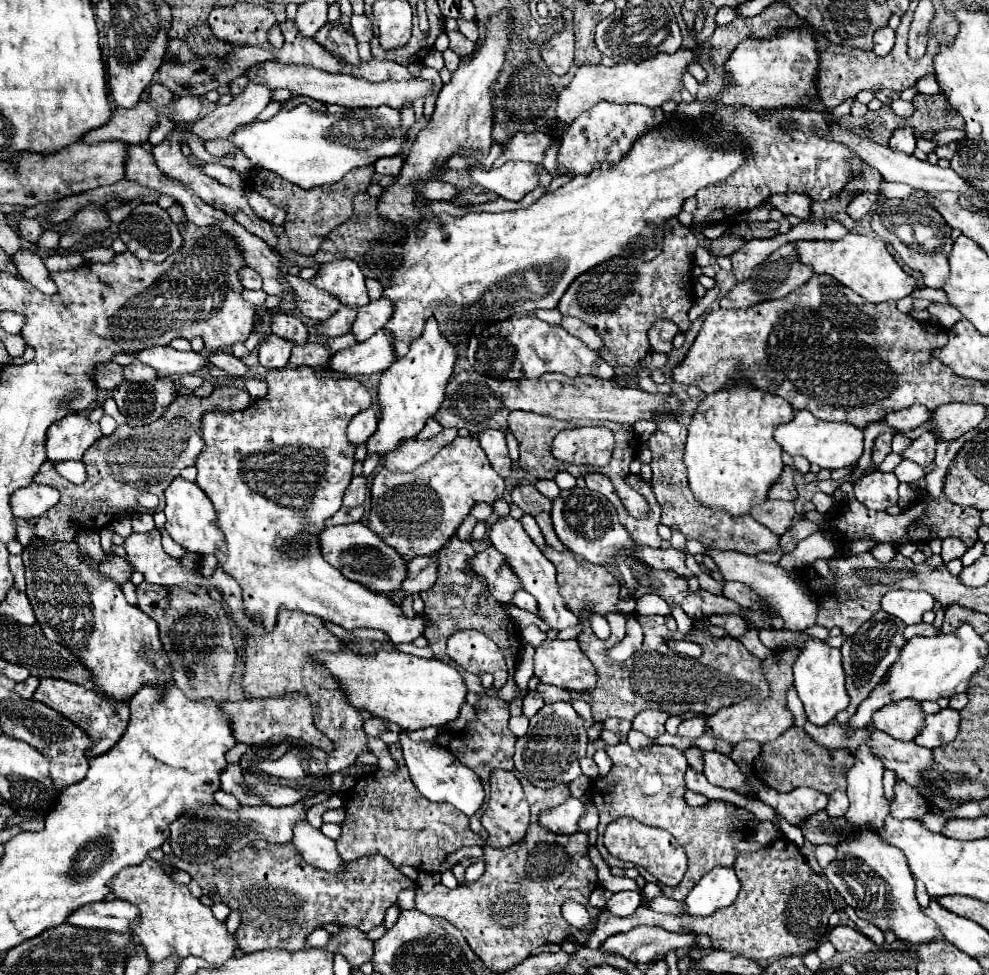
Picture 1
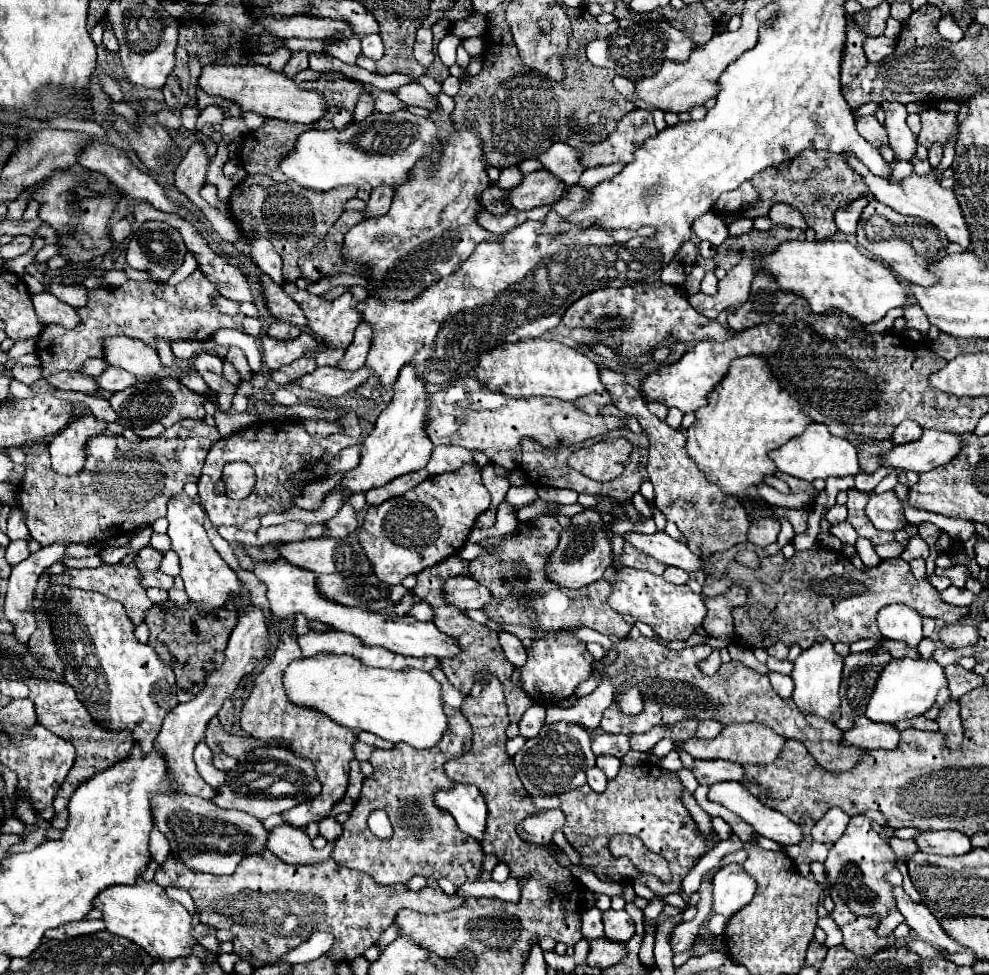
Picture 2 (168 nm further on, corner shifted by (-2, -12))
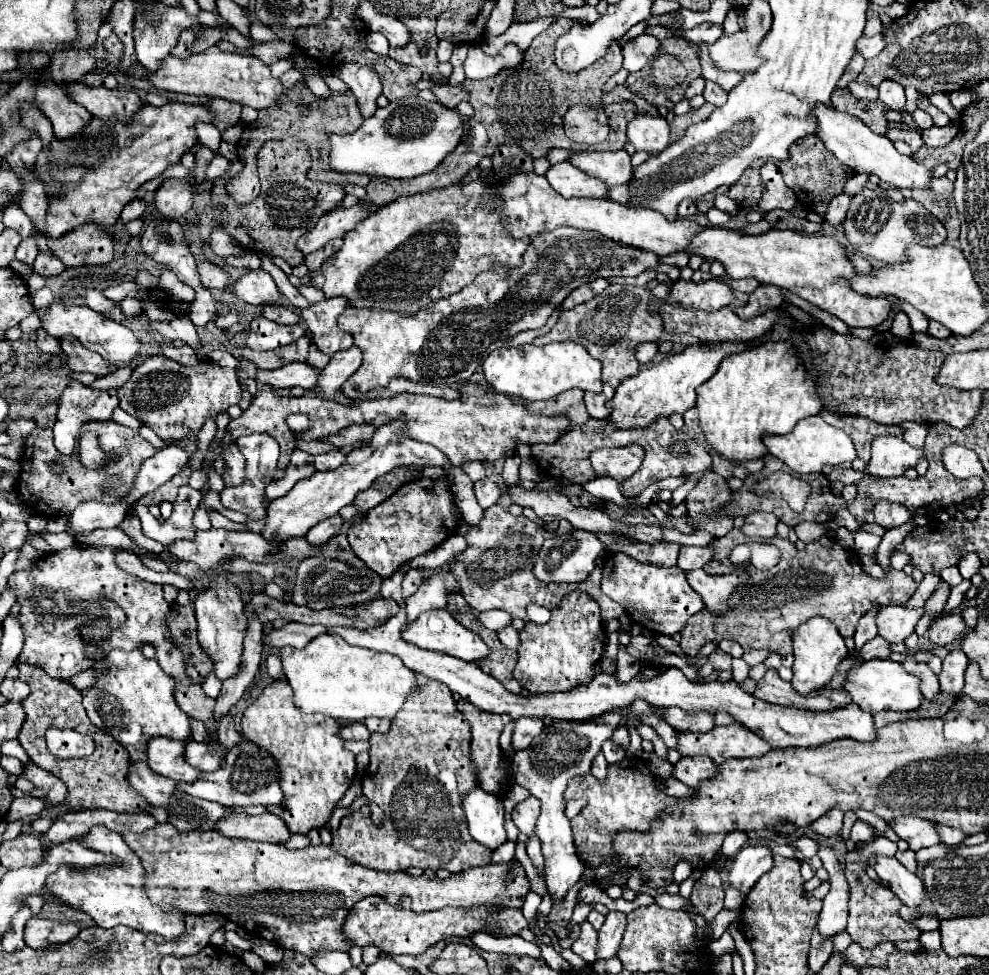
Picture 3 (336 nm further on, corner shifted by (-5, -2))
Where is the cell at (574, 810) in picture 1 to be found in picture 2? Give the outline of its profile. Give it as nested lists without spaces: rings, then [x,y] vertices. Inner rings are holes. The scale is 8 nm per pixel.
[[[551,809],[551,811],[537,811],[531,817],[525,817],[523,821],[519,821],[515,825],[517,835],[533,845],[541,845],[541,843],[549,843],[553,833],[557,829],[561,829],[565,823],[563,811],[561,809]]]

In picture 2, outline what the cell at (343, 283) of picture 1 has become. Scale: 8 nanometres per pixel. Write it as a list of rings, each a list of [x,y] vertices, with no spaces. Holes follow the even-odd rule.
[[[285,283],[283,291],[291,295],[291,299],[303,309],[307,317],[307,327],[327,347],[347,349],[351,345],[355,327],[359,325],[359,311],[351,305],[351,293],[341,295],[333,303],[327,303],[319,295],[297,289],[295,283]]]

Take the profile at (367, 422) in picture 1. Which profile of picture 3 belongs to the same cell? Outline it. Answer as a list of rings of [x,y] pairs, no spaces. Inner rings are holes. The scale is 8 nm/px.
[[[336,449],[336,451],[316,455],[314,457],[314,467],[316,467],[316,471],[330,471],[330,469],[340,467],[344,461],[346,461],[346,453],[342,449]]]

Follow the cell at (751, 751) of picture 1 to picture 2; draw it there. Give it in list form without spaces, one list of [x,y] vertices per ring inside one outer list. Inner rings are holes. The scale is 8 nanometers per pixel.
[[[695,761],[693,775],[699,781],[699,785],[711,787],[721,781],[741,781],[743,767],[731,765],[727,761]]]

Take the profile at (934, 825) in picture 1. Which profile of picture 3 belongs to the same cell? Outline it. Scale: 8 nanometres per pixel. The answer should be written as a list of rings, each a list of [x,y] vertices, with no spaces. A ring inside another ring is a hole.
[[[880,836],[874,841],[859,848],[859,853],[846,853],[846,881],[850,885],[850,907],[848,907],[848,927],[846,931],[850,933],[852,941],[858,943],[864,949],[874,949],[882,941],[912,941],[920,937],[920,931],[914,929],[908,921],[898,917],[898,909],[902,907],[900,899],[888,889],[882,887],[880,883],[871,880],[864,869],[868,867],[869,857],[872,854],[888,857],[895,856],[898,850],[897,844],[885,836]]]

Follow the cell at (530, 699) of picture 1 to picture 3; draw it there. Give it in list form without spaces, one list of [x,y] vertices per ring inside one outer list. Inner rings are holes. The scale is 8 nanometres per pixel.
[[[522,717],[522,719],[518,719],[516,729],[512,733],[514,751],[526,749],[532,743],[532,739],[542,731],[542,727],[544,727],[544,723],[538,717]]]

